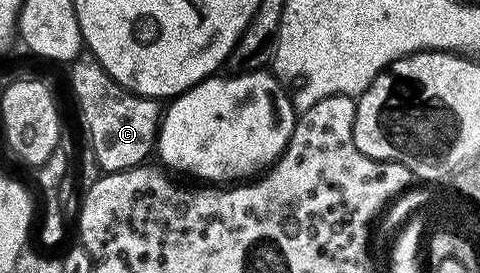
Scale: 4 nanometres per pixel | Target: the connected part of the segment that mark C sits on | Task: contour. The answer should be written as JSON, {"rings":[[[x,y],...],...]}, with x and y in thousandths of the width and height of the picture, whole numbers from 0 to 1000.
{"rings":[[[171,201],[142,242],[144,311],[152,322],[152,355],[169,381],[169,414],[177,425],[177,458],[185,469],[185,516],[194,527],[194,575],[202,604],[219,634],[246,634],[258,619],[283,619],[288,604],[313,586],[327,524],[327,487],[335,476],[340,385],[333,366],[317,355],[292,355],[288,341],[271,341],[258,326],[215,242],[192,209]]]}

